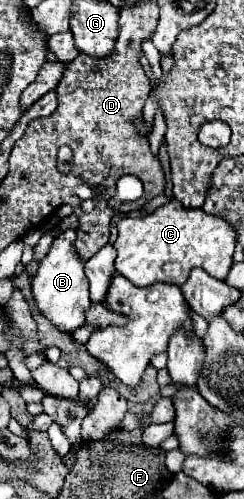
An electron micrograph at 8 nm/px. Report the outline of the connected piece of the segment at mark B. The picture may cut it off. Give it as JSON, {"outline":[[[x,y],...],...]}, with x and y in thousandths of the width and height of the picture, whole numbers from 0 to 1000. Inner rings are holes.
{"outline":[[[279,457],[262,461],[164,525],[164,541],[148,557],[131,561],[131,589],[164,617],[164,625],[254,665],[295,665],[344,649],[344,621],[369,613],[369,581],[361,581],[361,557],[344,549],[344,521],[303,505],[303,481],[311,461]]]}

